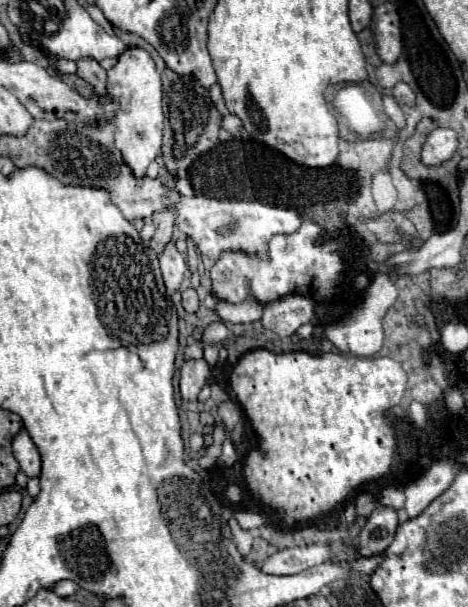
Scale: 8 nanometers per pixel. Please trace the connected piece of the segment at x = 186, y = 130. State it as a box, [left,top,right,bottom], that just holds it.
[133,38,221,176]

